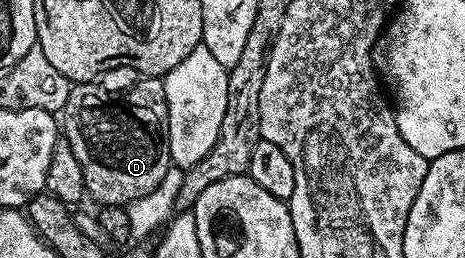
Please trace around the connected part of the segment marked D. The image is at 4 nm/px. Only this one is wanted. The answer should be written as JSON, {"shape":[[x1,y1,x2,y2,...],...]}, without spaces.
{"shape":[[144,76,117,98,104,99,96,94,96,82,77,82,72,87,62,111,62,134,70,144,78,164,82,164,82,176,86,180,86,194,100,206,123,206,154,192,169,167,173,165,168,143,168,97,164,79,160,76]]}

